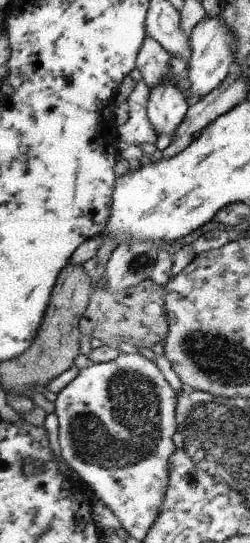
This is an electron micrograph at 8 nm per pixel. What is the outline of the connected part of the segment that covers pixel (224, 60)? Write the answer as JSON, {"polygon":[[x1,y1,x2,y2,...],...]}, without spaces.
{"polygon":[[217,16,204,21,200,20,191,31,189,43,191,44,191,53,185,70,188,87,184,92,188,107,199,102,199,99,222,85,223,79,228,75,227,69,229,65,234,62,230,51,232,46,231,33,224,27,224,24]]}

